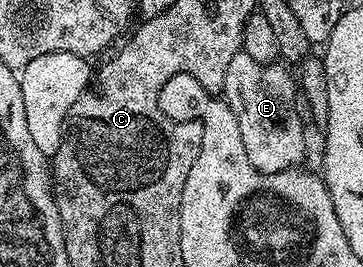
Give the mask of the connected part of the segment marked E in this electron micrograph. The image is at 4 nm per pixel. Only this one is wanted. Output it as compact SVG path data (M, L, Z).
M242 50L229 62L225 70L225 82L221 93L222 99L237 114L237 126L241 126L241 142L245 142L245 154L249 154L249 162L262 172L284 172L290 168L300 167L304 162L303 155L307 152L307 140L303 137L303 120L299 117L299 108L295 105L297 84L291 81L291 76L278 63L262 64L253 62L249 54Z

